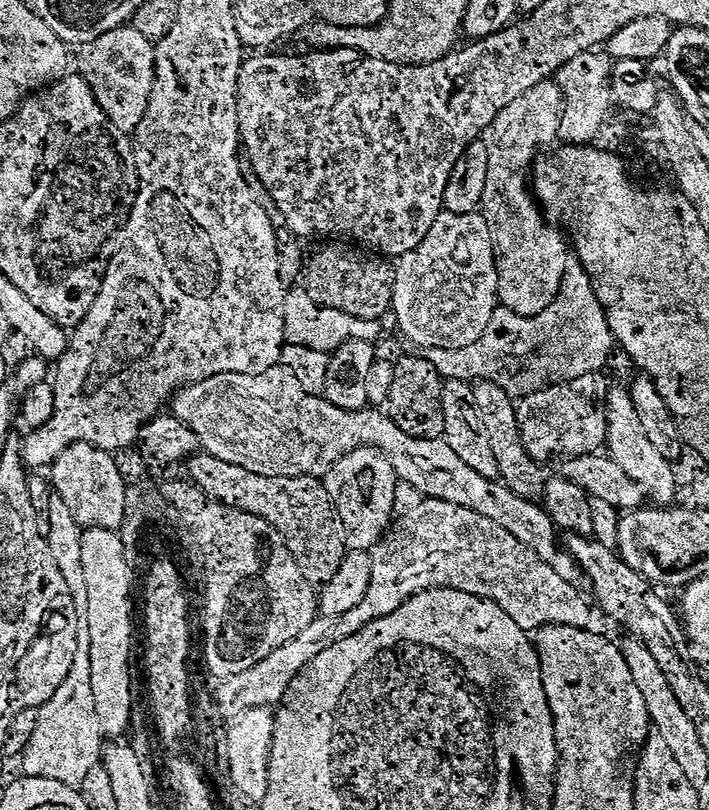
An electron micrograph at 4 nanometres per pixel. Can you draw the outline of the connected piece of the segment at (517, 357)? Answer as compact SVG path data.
M574 262L569 265L559 297L541 315L525 317L500 305L480 343L455 355L464 366L469 362L480 366L485 360L502 359L510 366L518 366L521 382L526 388L534 388L551 378L573 380L603 371L615 344L612 333L607 331L607 311L599 300L595 283L588 269Z

